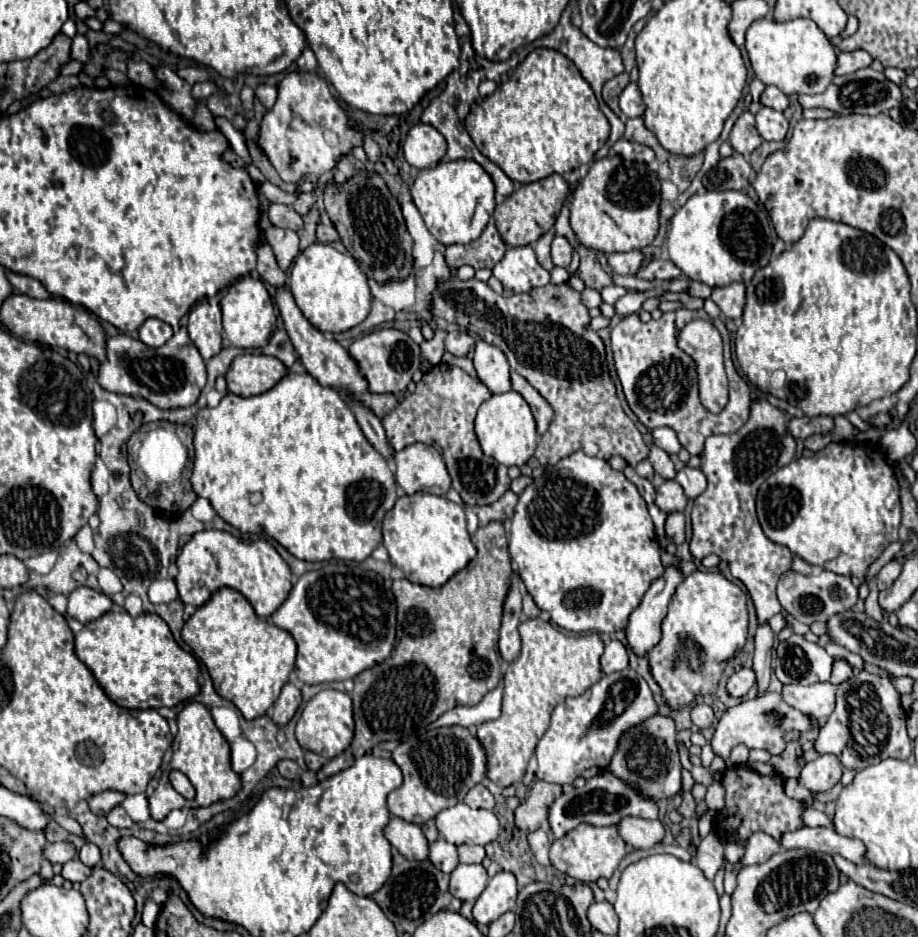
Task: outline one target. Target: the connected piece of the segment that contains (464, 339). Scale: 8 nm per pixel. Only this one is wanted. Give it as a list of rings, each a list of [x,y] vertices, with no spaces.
[[[455,330],[445,336],[445,352],[451,352],[453,356],[465,356],[471,346],[473,346],[473,338],[467,332]]]

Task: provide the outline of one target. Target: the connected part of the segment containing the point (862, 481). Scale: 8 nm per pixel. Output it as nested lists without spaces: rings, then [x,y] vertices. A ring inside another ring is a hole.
[[[831,442],[827,444],[823,450],[815,452],[809,458],[797,458],[791,464],[779,468],[775,474],[771,474],[763,486],[759,488],[757,494],[757,516],[761,522],[761,528],[765,532],[765,536],[781,546],[787,546],[795,556],[803,558],[805,562],[809,562],[811,566],[819,566],[825,568],[829,572],[841,574],[841,576],[857,576],[859,580],[863,580],[869,572],[869,566],[883,554],[883,550],[893,542],[899,540],[899,526],[901,526],[901,498],[899,498],[899,482],[895,476],[895,470],[891,466],[891,462],[887,460],[887,456],[879,450],[879,448],[869,448],[869,446],[859,446],[859,444],[851,444],[851,442]]]

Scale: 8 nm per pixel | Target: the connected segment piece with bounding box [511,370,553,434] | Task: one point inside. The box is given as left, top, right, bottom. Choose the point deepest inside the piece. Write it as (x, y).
(543, 413)

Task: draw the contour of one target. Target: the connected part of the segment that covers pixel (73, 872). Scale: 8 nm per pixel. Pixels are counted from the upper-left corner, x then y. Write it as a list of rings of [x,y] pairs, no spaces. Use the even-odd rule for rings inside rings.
[[[77,856],[69,862],[63,864],[63,870],[61,870],[61,876],[67,880],[67,882],[73,882],[73,884],[79,884],[83,882],[87,876],[91,874],[91,868],[85,866]]]

